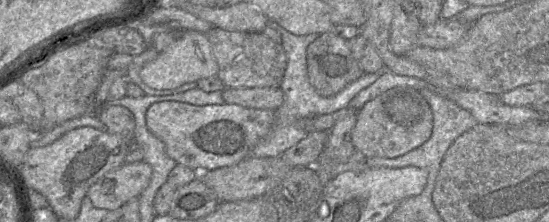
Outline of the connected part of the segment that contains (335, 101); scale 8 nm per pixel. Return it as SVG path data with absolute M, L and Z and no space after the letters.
M268 20L268 26L273 27L280 33L281 46L287 56L286 70L279 86L284 94L284 100L283 104L274 111L274 122L270 132L251 150L247 158L278 157L282 155L308 134L300 126L300 120L321 114L333 114L342 108L346 108L361 90L370 86L385 71L388 71L385 68L375 73L364 72L362 76L348 84L340 92L328 97L322 96L309 82L306 63L307 47L321 34L313 33L297 36L271 20Z

